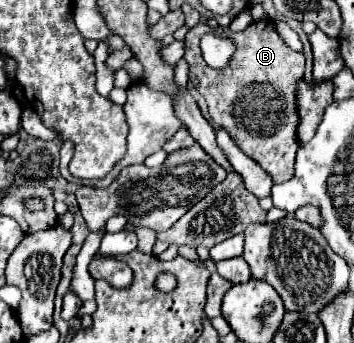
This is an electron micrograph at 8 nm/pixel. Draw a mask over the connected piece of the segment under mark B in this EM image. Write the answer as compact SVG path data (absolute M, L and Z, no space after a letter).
M272 20L254 22L242 32L232 32L229 28L219 27L217 29L219 36L238 40L238 52L234 54L234 64L230 68L212 70L210 66L206 66L206 62L200 56L200 36L206 34L206 32L212 32L210 24L200 22L198 26L190 28L190 32L186 36L184 60L190 64L190 82L206 98L212 120L230 134L230 138L234 140L234 144L240 150L244 150L250 158L254 158L264 170L268 170L272 174L274 184L290 180L294 176L296 150L300 148L300 142L298 142L298 136L296 136L296 128L298 128L298 120L300 120L298 104L296 104L296 84L304 78L304 54L294 52L282 40L282 36L276 30L276 22L272 22Z

